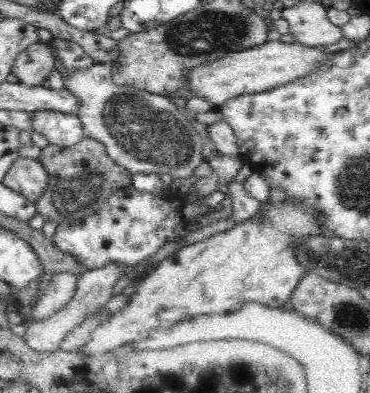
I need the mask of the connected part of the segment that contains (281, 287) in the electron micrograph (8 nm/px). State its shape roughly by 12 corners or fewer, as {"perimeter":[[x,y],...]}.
{"perimeter":[[304,209],[179,248],[129,290],[82,355],[164,330],[158,311],[271,309],[309,271],[295,256],[333,238]]}

